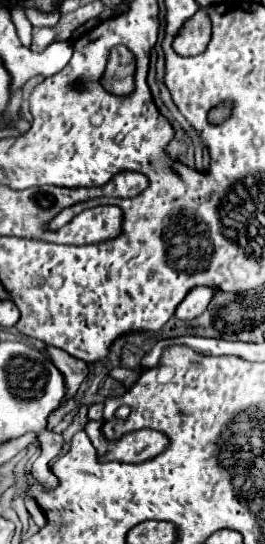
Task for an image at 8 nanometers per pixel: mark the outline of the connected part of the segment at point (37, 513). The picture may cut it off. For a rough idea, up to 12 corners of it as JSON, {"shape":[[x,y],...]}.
{"shape":[[28,490],[24,501],[34,523],[46,525],[44,511],[32,501]]}

